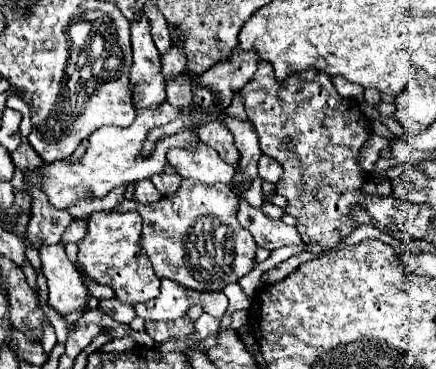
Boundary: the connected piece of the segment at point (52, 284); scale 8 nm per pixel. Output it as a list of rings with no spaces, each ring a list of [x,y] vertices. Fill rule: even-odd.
[[[62,244],[40,248],[42,270],[48,280],[48,304],[62,316],[88,308],[88,288],[66,258]]]

